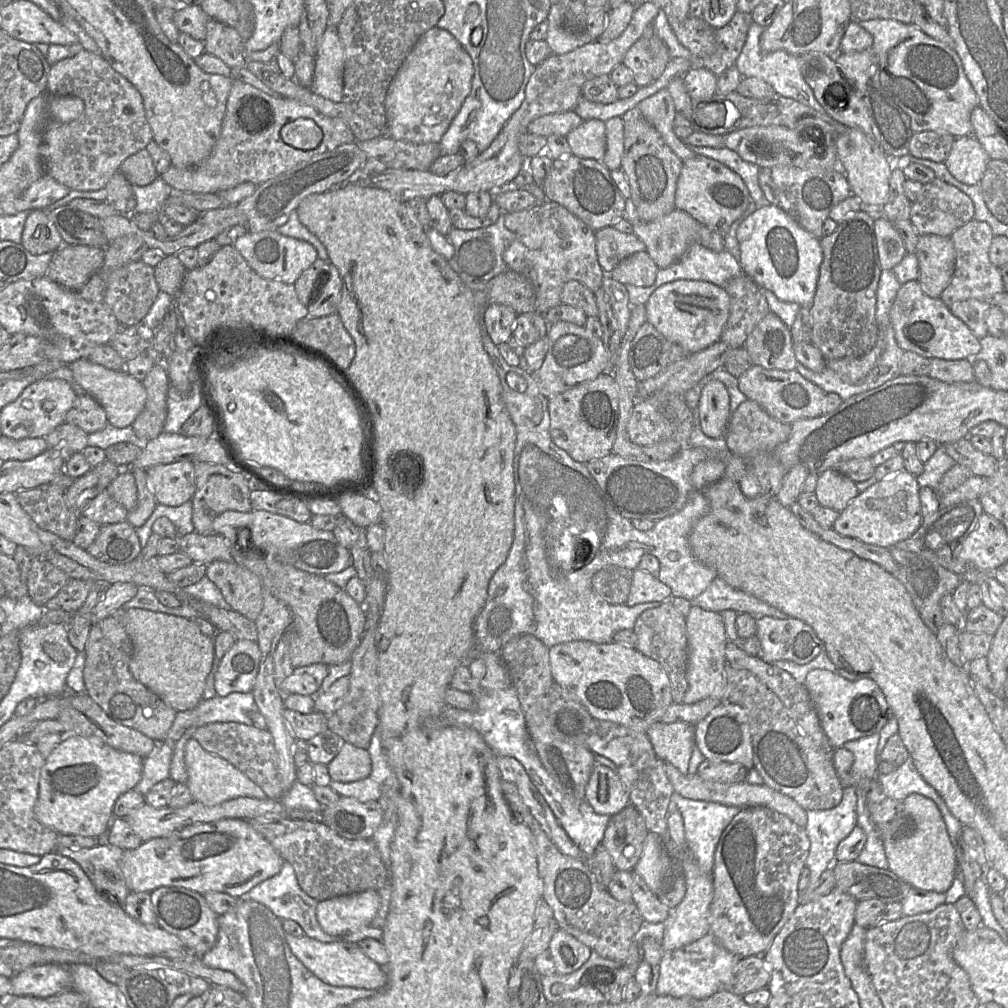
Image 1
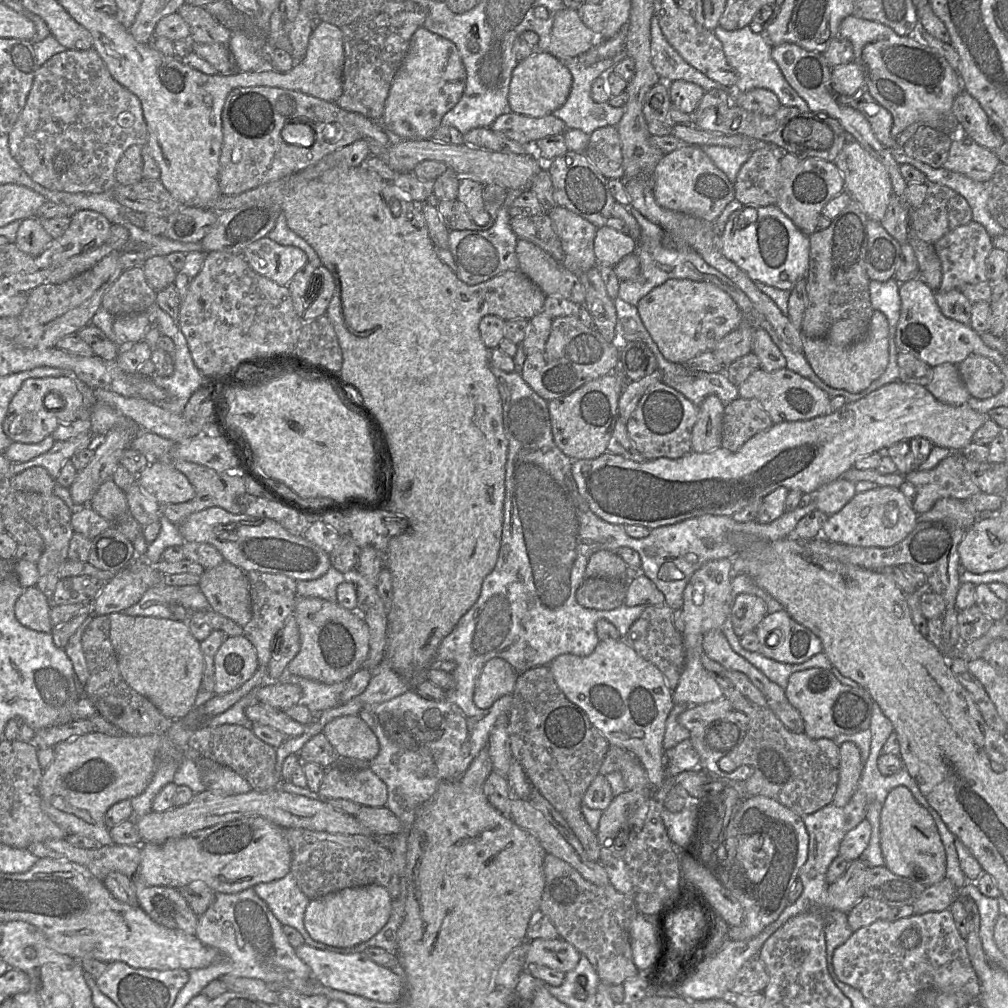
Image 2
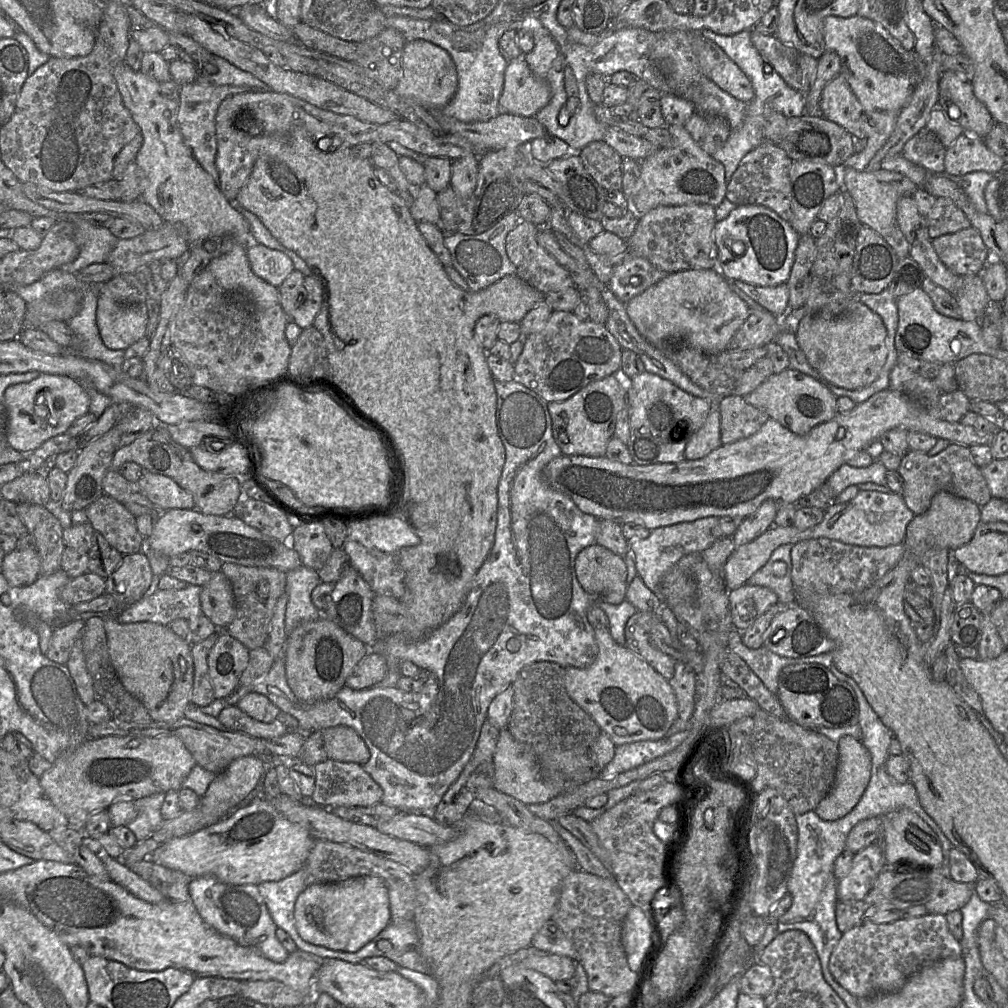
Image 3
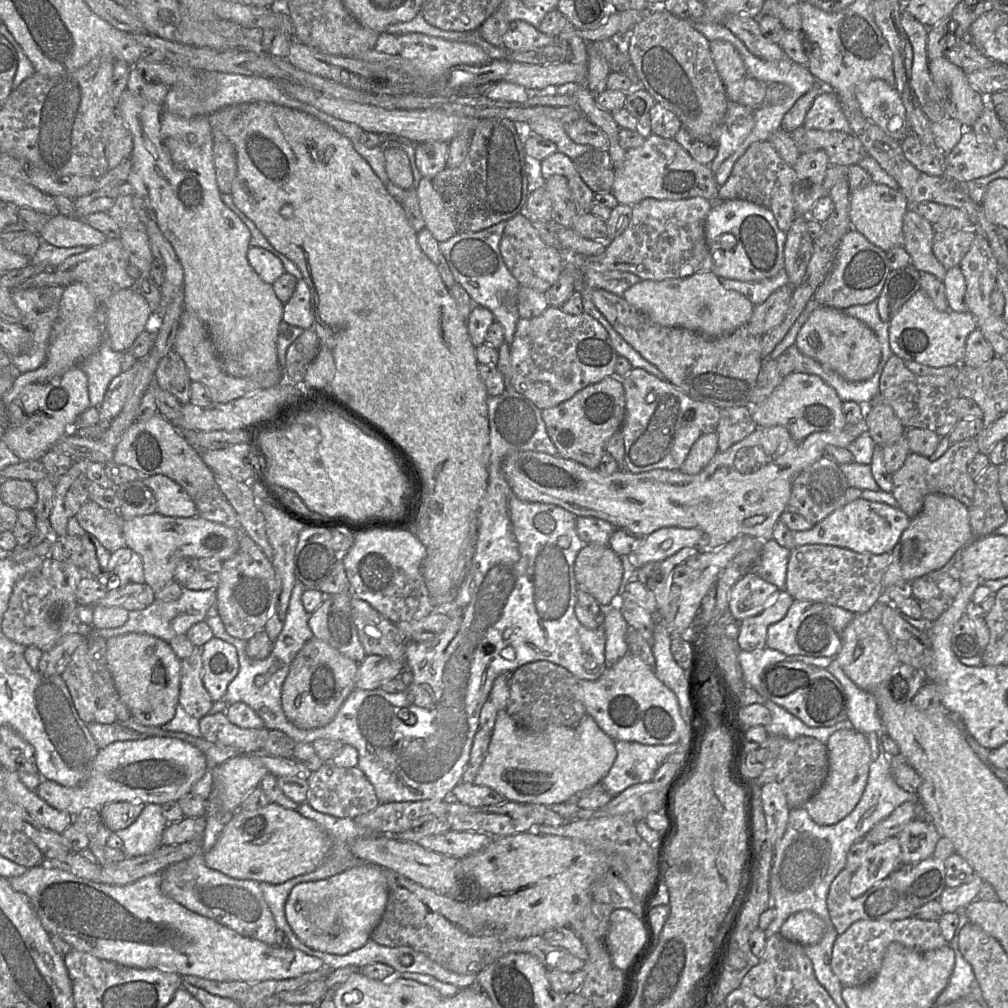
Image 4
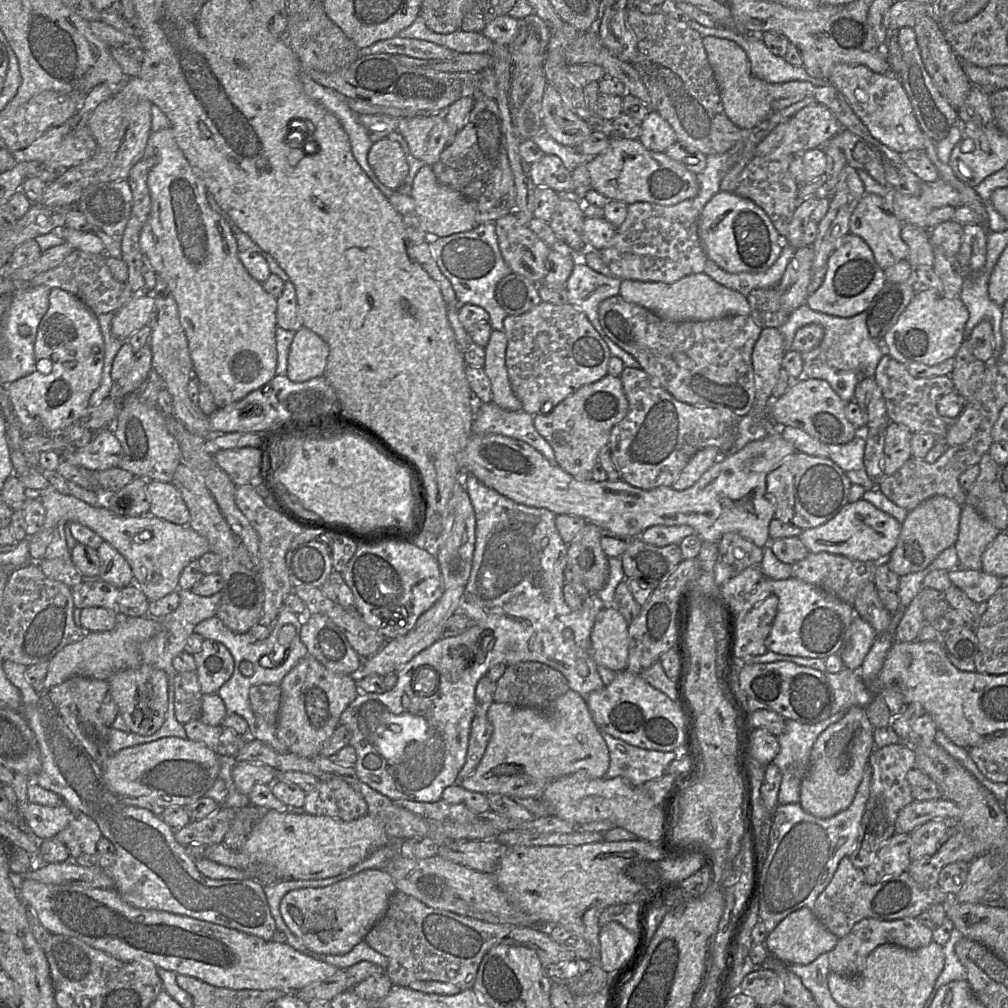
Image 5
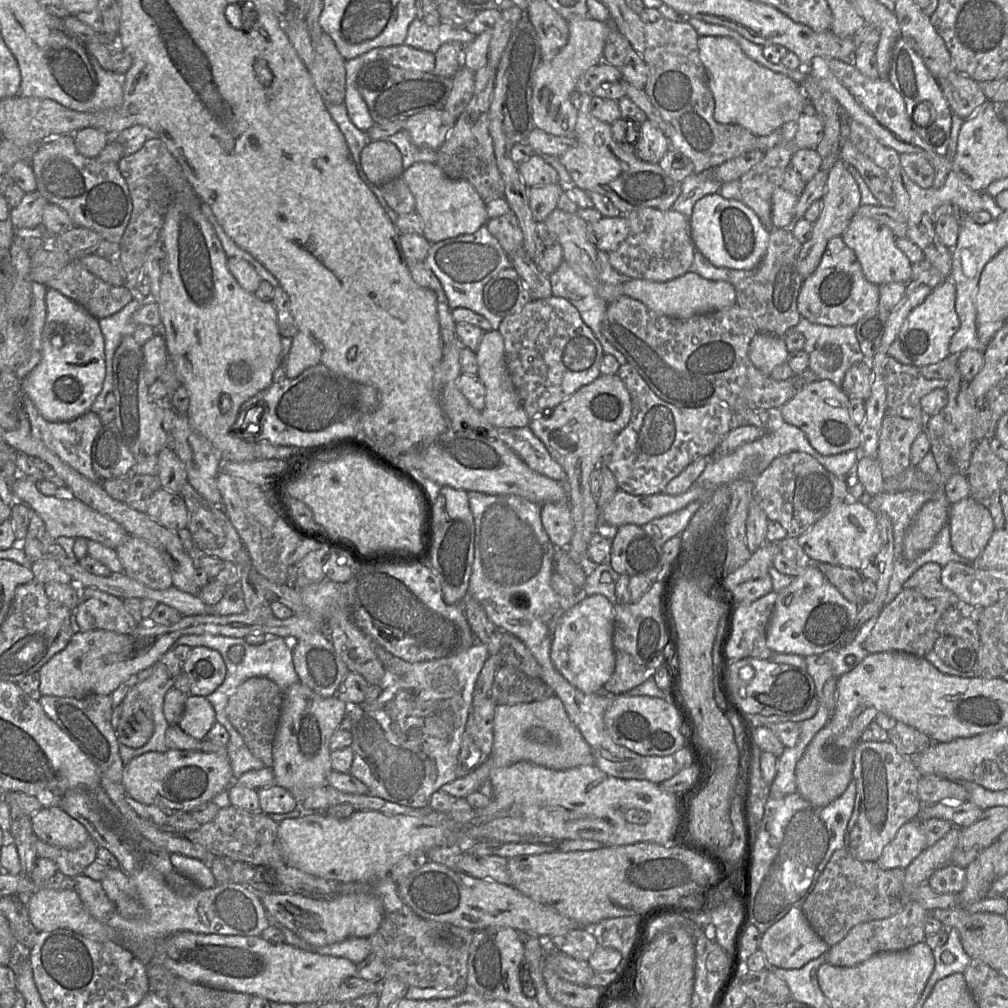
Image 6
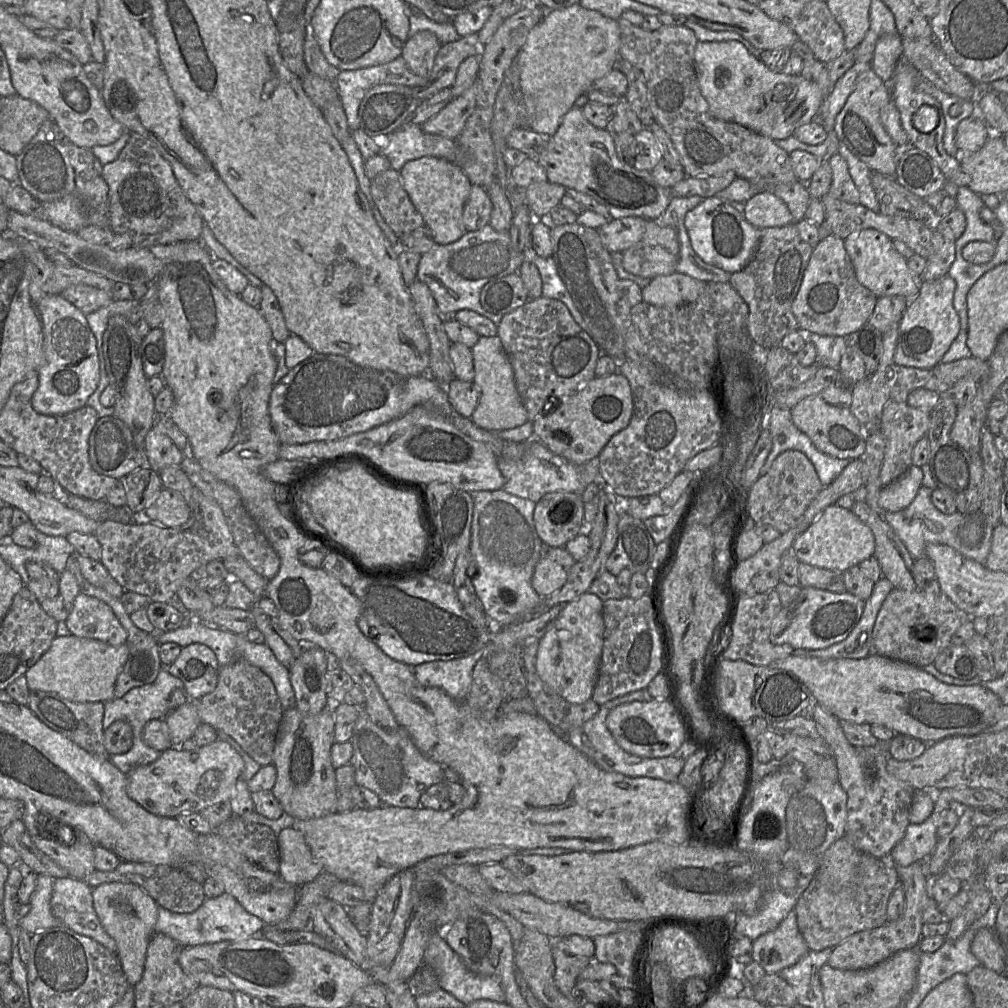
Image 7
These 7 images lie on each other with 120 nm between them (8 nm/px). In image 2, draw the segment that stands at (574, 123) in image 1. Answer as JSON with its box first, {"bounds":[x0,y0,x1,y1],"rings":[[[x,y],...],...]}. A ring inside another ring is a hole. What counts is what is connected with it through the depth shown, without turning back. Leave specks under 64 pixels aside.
{"bounds":[490,111,567,146],"rings":[[[512,111],[499,116],[490,128],[511,140],[528,146],[532,146],[537,140],[547,136],[564,134],[567,130],[564,121],[551,114],[531,117]]]}

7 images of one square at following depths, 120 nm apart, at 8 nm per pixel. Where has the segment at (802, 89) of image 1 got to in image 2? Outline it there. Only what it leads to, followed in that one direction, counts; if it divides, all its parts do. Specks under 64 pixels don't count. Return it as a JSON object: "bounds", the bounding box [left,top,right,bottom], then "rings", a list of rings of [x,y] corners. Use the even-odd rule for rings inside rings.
{"bounds":[713,25,812,112],"rings":[[[749,25],[731,31],[718,26],[713,30],[713,33],[722,42],[728,63],[737,73],[736,93],[746,92],[754,88],[764,88],[774,92],[781,105],[797,107],[802,112],[812,112],[807,102],[799,96],[785,79],[778,64],[772,57],[773,45],[768,42],[765,34],[753,32]]]}

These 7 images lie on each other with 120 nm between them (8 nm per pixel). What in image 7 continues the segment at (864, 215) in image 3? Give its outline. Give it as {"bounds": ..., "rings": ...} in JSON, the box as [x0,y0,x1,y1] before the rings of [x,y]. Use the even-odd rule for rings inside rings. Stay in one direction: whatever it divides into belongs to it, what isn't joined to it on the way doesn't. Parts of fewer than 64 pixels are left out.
{"bounds":[844,228,919,302],"rings":[[[868,228],[844,239],[844,247],[853,265],[857,280],[877,297],[902,295],[909,302],[919,293],[919,280],[911,273],[907,259],[896,251],[892,239],[882,232]]]}

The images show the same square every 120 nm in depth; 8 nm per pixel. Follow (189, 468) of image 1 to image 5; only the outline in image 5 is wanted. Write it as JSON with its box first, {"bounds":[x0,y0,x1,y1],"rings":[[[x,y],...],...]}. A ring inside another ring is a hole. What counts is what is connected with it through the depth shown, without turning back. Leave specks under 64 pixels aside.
{"bounds":[147,481,190,525],"rings":[[[147,481],[147,492],[151,498],[149,513],[157,518],[178,525],[189,525],[190,512],[179,490],[169,482]]]}

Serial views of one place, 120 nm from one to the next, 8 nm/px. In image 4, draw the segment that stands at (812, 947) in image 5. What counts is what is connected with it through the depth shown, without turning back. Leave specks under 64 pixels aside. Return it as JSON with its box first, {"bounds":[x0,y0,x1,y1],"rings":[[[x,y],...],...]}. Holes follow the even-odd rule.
{"bounds":[779,910,826,946],"rings":[[[802,910],[792,914],[783,923],[779,934],[802,946],[817,944],[822,939],[826,924],[815,913]]]}

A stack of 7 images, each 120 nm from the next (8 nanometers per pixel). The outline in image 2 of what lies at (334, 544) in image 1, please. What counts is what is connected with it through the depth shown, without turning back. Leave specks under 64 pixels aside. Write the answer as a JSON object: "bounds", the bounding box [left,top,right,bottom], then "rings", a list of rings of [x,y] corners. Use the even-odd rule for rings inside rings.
{"bounds":[178,507,331,581],"rings":[[[211,507],[191,514],[178,527],[185,542],[213,545],[225,561],[238,566],[246,573],[279,573],[300,581],[319,578],[331,567],[329,553],[305,539],[302,534],[291,534],[281,524],[269,518],[233,514],[221,507]]]}

